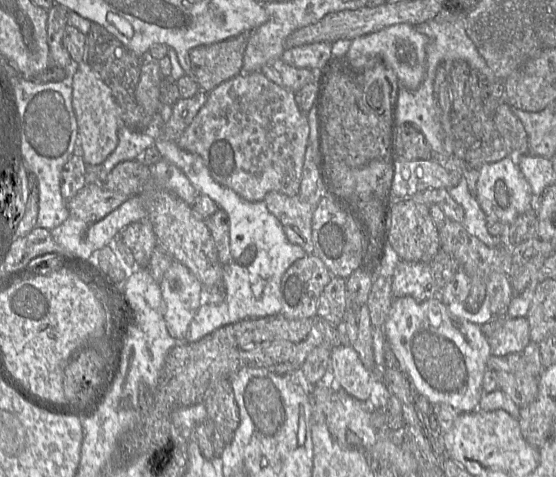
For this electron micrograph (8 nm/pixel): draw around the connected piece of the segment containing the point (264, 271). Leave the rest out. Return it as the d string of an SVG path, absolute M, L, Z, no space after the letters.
M156 136L155 146L161 155L161 159L165 159L178 167L187 176L198 193L211 198L219 208L226 212L229 219L230 262L223 266L225 299L221 303L203 303L189 326L185 340L178 342L194 343L226 325L245 319L281 314L281 279L295 261L307 255L304 249L287 239L280 221L267 209L263 200L257 202L246 201L232 189L216 182L200 156L185 151L175 141L169 141L162 137Z

